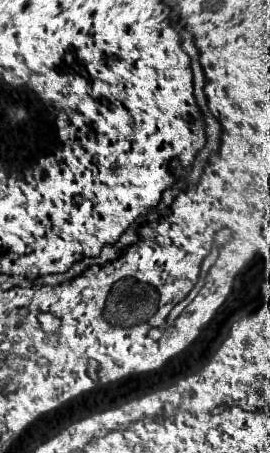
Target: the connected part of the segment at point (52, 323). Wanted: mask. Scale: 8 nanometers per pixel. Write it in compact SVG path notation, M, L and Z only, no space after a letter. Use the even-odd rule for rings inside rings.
M48 312L41 313L41 318L38 318L41 328L46 333L55 332L61 325L61 319L49 314Z

